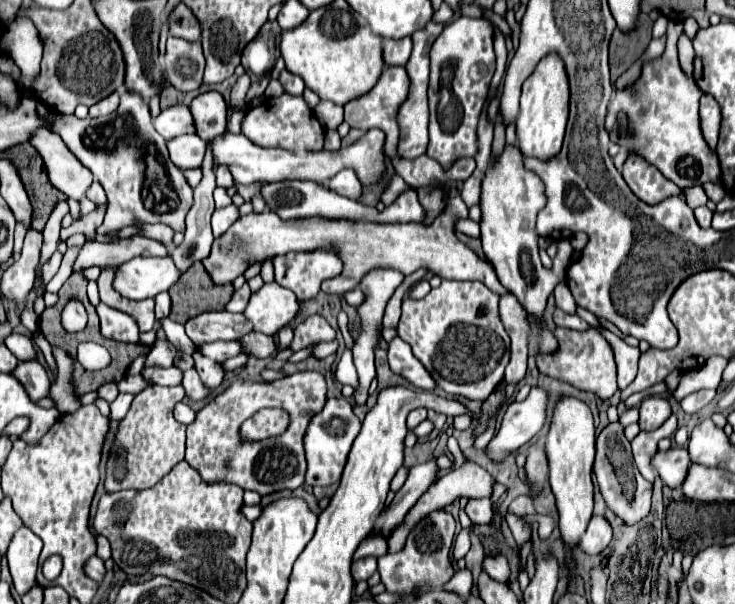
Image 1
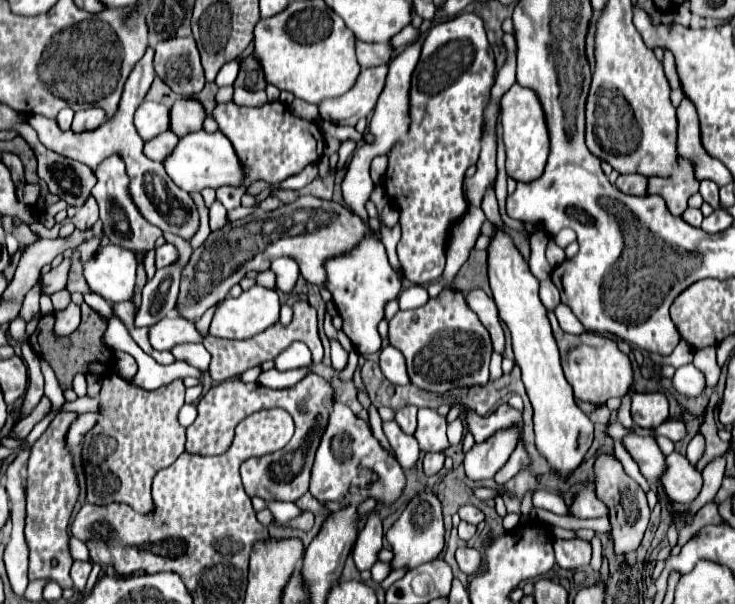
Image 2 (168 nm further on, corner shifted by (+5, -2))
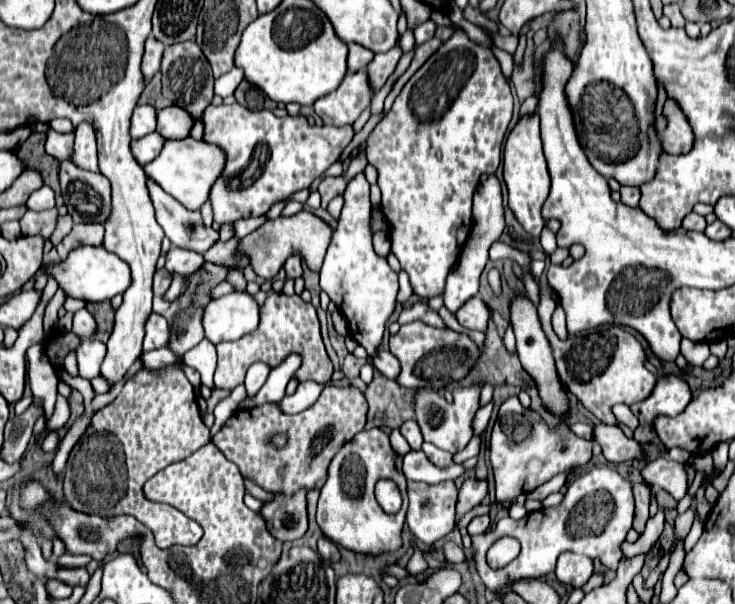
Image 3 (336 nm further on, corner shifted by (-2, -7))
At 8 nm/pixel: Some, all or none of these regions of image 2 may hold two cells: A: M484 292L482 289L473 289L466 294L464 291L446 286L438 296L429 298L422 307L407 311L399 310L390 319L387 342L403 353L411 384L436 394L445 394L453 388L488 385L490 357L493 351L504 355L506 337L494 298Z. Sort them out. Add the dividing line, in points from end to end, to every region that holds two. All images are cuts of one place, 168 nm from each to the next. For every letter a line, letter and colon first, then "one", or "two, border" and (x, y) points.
A: two, border (467, 294), (465, 296), (467, 306), (489, 333), (494, 350)

